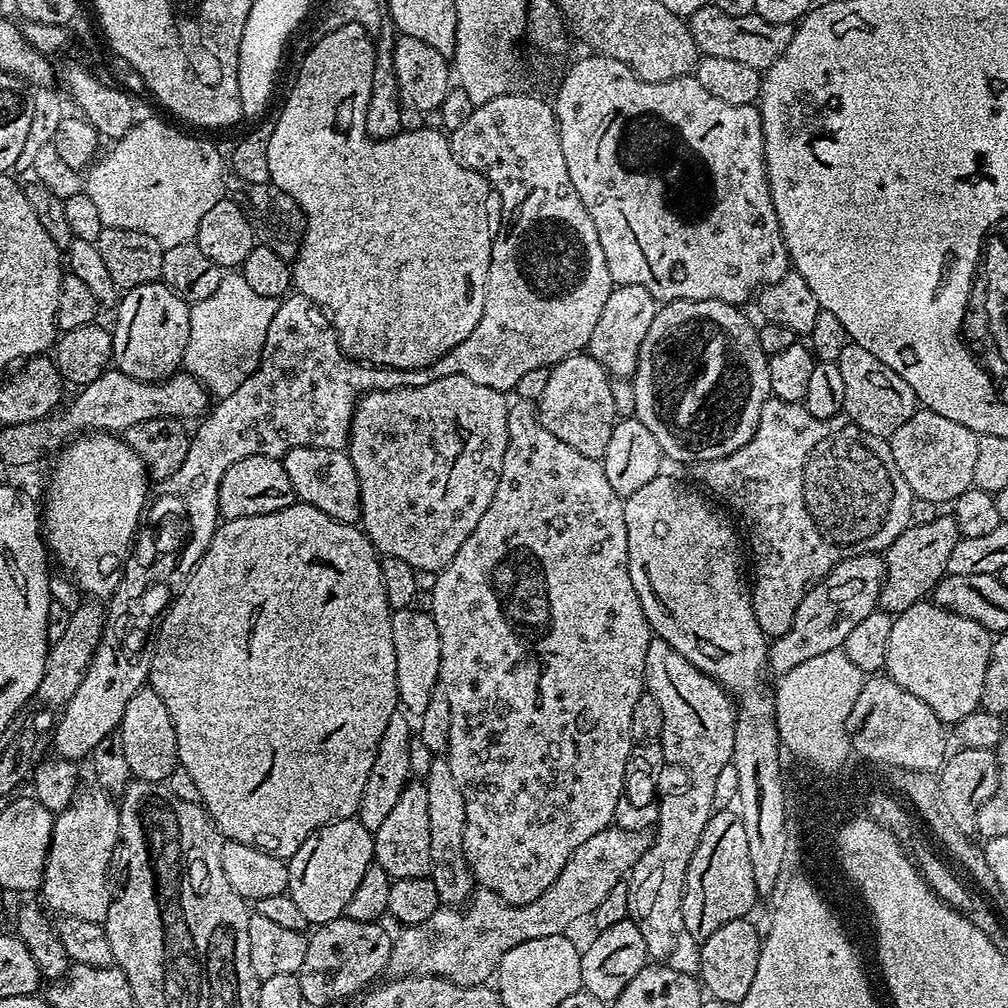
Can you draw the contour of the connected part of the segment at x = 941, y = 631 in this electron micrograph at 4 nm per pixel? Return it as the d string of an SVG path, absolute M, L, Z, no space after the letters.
M921 602L910 606L893 619L884 668L887 675L898 682L898 686L902 686L902 690L910 690L914 698L922 698L922 702L934 710L941 722L954 726L980 708L980 695L992 653L992 641L993 637L982 626L978 626L978 622L948 612L937 604Z

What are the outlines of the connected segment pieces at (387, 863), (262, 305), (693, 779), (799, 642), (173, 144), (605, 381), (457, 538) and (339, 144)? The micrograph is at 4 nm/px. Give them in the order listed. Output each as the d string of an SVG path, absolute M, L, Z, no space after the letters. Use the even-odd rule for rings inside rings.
M410 782L404 787L394 810L390 810L382 826L378 826L374 839L374 863L382 866L382 870L386 870L393 880L418 878L431 873L429 799L424 782Z
M225 271L222 282L218 282L218 290L214 290L210 298L190 307L190 342L186 342L182 368L216 398L238 390L260 365L266 330L270 330L270 322L274 322L276 313L277 300L256 293L241 280L239 271ZM224 331L228 331L224 336L225 349L220 348L220 332Z
M652 638L648 641L646 662L644 663L644 686L647 692L662 706L662 734L658 743L664 747L665 765L681 768L684 773L680 781L659 797L659 820L654 825L654 835L642 858L626 877L628 885L628 915L642 930L646 938L646 950L657 964L667 964L669 968L682 974L696 976L700 970L700 944L686 930L686 921L682 919L682 898L686 886L686 874L694 850L708 825L708 819L714 811L714 785L718 782L718 773L722 766L731 764L734 754L734 734L736 733L736 706L733 697L724 691L716 680L710 679L702 670L698 670L682 654L678 654L665 640Z
M876 554L851 556L835 564L805 592L794 614L794 622L790 622L790 630L769 643L768 668L783 674L818 654L837 651L846 634L850 634L866 614L877 611L883 578L884 562Z
M137 119L135 124L126 135L117 139L113 143L112 149L108 153L105 151L103 156L87 169L86 172L86 191L90 194L90 199L95 203L98 214L102 218L104 227L121 228L122 230L138 230L138 234L150 234L150 238L154 238L154 242L161 244L163 248L170 246L182 246L183 244L191 244L198 234L198 225L202 223L202 218L208 211L216 205L220 200L225 199L224 192L224 166L226 170L226 160L220 157L220 152L208 140L199 140L196 136L187 136L184 132L179 132L176 128L171 128L164 120L142 120Z
M567 356L551 365L550 379L546 381L546 390L542 390L538 411L542 426L546 426L554 438L562 438L566 446L574 446L574 450L578 450L578 454L586 454L586 458L603 461L606 442L610 442L618 417L610 394L608 371L593 356Z
M447 376L434 382L426 382L413 388L395 388L381 392L366 392L356 404L356 412L352 415L352 428L348 432L346 451L350 462L354 462L354 470L360 483L360 520L372 547L384 556L402 558L417 573L435 574L441 572L458 554L462 542L470 538L474 526L478 526L482 514L486 514L486 506L490 506L490 498L494 498L494 490L498 490L498 478L502 474L502 462L508 449L508 406L507 395L490 386L478 386L478 382L470 382L465 376Z
M350 24L344 26L335 26L331 29L308 53L304 56L304 61L300 64L300 69L296 72L296 81L292 84L292 89L288 92L288 97L284 100L284 105L280 108L280 114L275 117L276 125L274 132L270 134L269 145L266 146L266 162L268 163L268 179L280 191L285 191L300 207L304 216L304 234L301 238L300 248L294 260L291 261L292 266L292 282L295 291L301 296L315 300L316 305L323 308L325 313L330 317L330 327L336 331L336 337L340 343L340 347L345 349L349 356L354 360L359 360L361 364L374 364L378 368L425 368L434 362L438 362L438 358L442 358L450 350L454 350L454 346L458 346L458 342L466 342L466 338L470 338L474 326L478 326L478 318L482 318L482 310L486 302L486 290L488 289L488 271L490 270L490 258L492 257L492 237L494 235L494 224L488 221L488 192L490 196L490 185L488 180L484 178L481 172L470 170L459 160L452 149L451 139L439 128L427 128L418 126L409 130L401 130L396 136L387 137L384 140L372 139L366 128L367 108L371 105L371 82L374 81L374 64L375 64L375 43L374 36L367 32L363 26L358 24Z

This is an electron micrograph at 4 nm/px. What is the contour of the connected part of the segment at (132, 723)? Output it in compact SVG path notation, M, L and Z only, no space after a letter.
M150 686L140 688L122 714L118 735L122 742L122 754L130 765L133 777L138 780L167 781L168 775L178 766L178 742L174 734L174 722L166 702Z

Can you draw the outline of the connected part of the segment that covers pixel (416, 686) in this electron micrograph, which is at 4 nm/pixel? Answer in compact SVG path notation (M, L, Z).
M420 606L398 608L392 614L392 637L394 638L394 654L396 655L396 695L398 704L405 713L421 714L430 703L430 696L440 682L440 663L442 662L442 642L438 638L438 626L434 622L431 611L420 609Z

